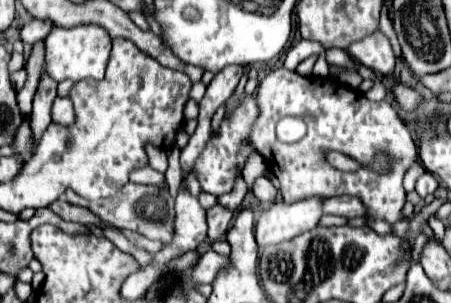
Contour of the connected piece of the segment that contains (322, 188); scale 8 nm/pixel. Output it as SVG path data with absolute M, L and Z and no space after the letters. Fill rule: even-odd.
M278 67L264 77L264 81L256 89L256 99L258 99L258 107L260 107L260 117L258 117L256 125L252 127L252 137L250 139L256 145L258 153L266 159L266 165L270 167L270 171L278 177L280 193L282 193L286 203L300 201L300 199L306 199L306 197L356 195L366 207L364 217L368 219L370 227L378 235L392 235L394 233L392 225L406 219L402 215L402 207L406 203L406 193L404 193L404 187L402 187L402 179L404 179L404 173L412 167L412 163L418 161L418 151L416 151L414 139L412 139L406 123L398 117L396 109L388 101L372 103L370 99L364 97L364 93L360 93L358 89L348 87L346 83L342 83L338 79L332 79L332 77L322 79L322 77L314 77L314 75L302 77L296 71L288 71L284 67ZM288 115L304 119L304 123L308 127L308 133L304 135L304 139L298 141L298 143L292 143L292 145L282 143L276 137L276 123L282 117L288 117ZM328 151L338 151L338 153L344 153L344 155L356 159L360 163L360 169L354 171L354 173L344 173L344 171L334 169L332 165L328 165L328 159L326 159ZM378 151L386 151L396 161L388 175L376 175L368 169L368 163L372 161L372 157Z

